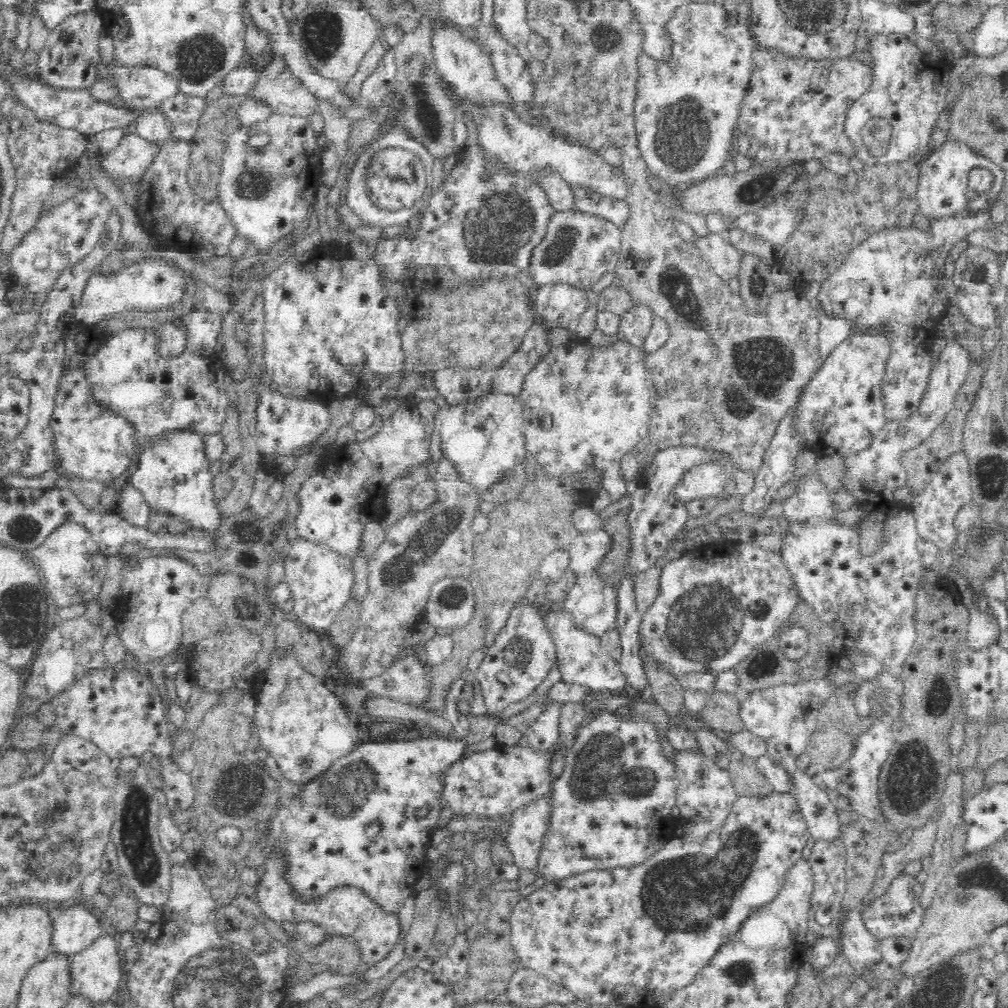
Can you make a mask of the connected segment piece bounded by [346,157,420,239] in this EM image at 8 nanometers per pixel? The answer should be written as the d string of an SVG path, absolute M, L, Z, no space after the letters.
M366 157L358 159L348 180L346 200L348 209L352 210L362 223L378 231L390 228L390 239L400 234L406 228L412 216L417 215L419 206L388 210L372 202L366 187Z

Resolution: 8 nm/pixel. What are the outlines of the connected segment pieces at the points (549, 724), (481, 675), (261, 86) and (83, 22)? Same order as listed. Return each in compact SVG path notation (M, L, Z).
M554 701L548 712L536 713L538 715L535 729L531 732L534 751L548 751L555 746L559 736L559 714L562 704Z
M522 601L516 605L506 626L487 644L484 660L475 677L481 686L488 712L500 714L509 704L540 690L540 684L557 663L557 649L553 635L546 630L544 619L536 612L534 603Z
M274 56L256 72L252 89L239 100L256 99L264 102L272 113L284 115L307 117L318 112L319 98L308 92L302 81L288 70L284 59Z
M98 11L83 12L68 17L49 31L44 48L38 52L39 79L60 89L89 91L96 80L96 66L101 60L98 39L105 35L103 19Z

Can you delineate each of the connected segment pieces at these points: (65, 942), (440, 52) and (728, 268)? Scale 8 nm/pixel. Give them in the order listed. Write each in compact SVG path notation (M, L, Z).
M76 900L63 906L46 905L46 909L52 921L50 954L70 958L88 948L102 935L100 921L83 902Z
M434 22L432 52L436 75L452 86L452 93L472 103L508 103L506 87L495 78L495 68L488 54L482 52L471 35L451 24Z
M714 233L706 236L696 236L693 246L699 252L699 256L710 265L710 270L722 281L728 281L739 274L739 266L742 266L744 254L735 249L730 242Z

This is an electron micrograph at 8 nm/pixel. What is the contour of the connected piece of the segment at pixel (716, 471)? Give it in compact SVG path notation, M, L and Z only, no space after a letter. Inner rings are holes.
M718 464L694 465L685 473L676 487L683 499L720 497L723 486L729 481L728 473Z

